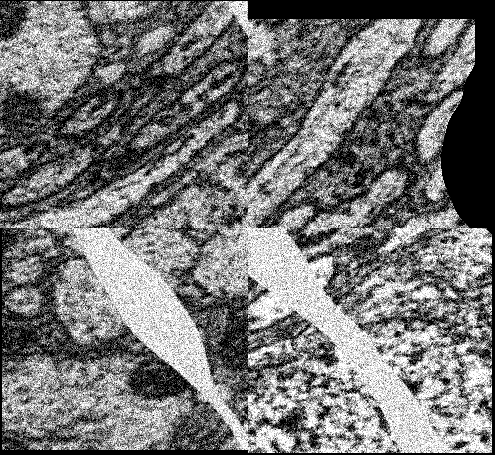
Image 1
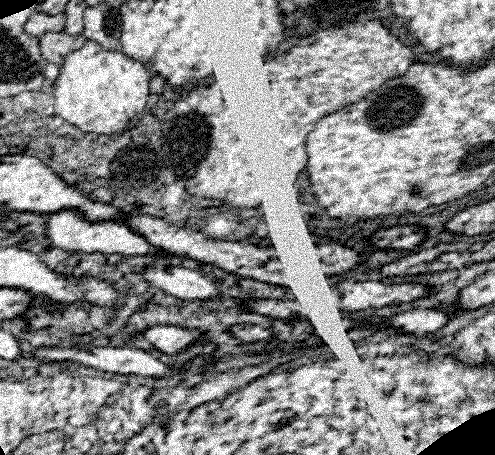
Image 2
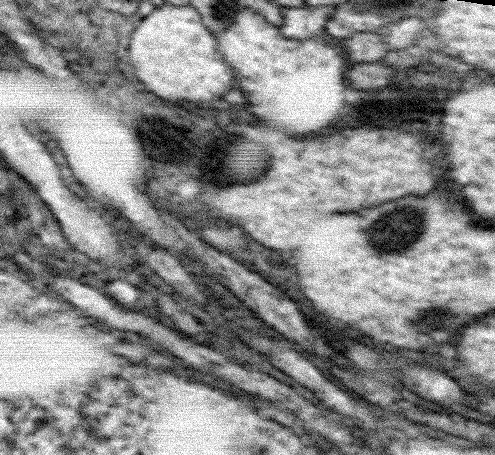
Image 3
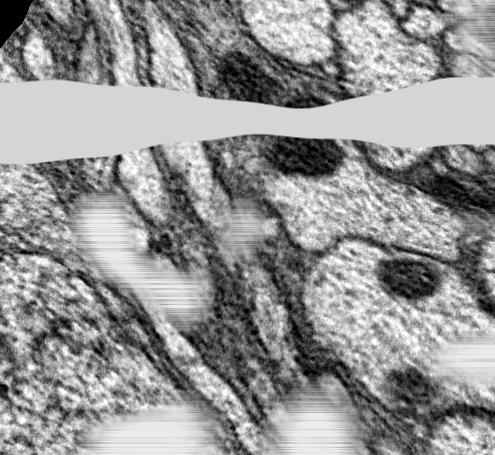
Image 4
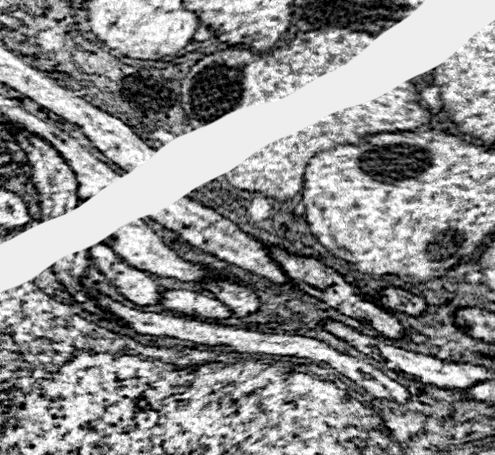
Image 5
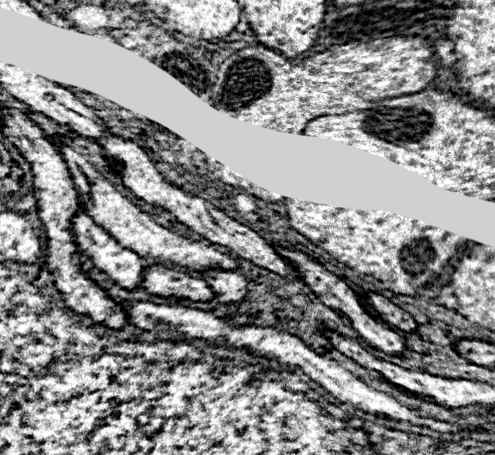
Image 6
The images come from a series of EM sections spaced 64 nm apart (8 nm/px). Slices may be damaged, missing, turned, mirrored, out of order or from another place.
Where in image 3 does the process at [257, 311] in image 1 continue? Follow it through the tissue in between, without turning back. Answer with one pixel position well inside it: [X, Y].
[123, 293]

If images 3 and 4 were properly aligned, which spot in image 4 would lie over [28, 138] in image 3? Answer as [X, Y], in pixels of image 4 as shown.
[117, 9]

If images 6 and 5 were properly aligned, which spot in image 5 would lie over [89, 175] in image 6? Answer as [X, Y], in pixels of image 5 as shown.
[83, 157]

